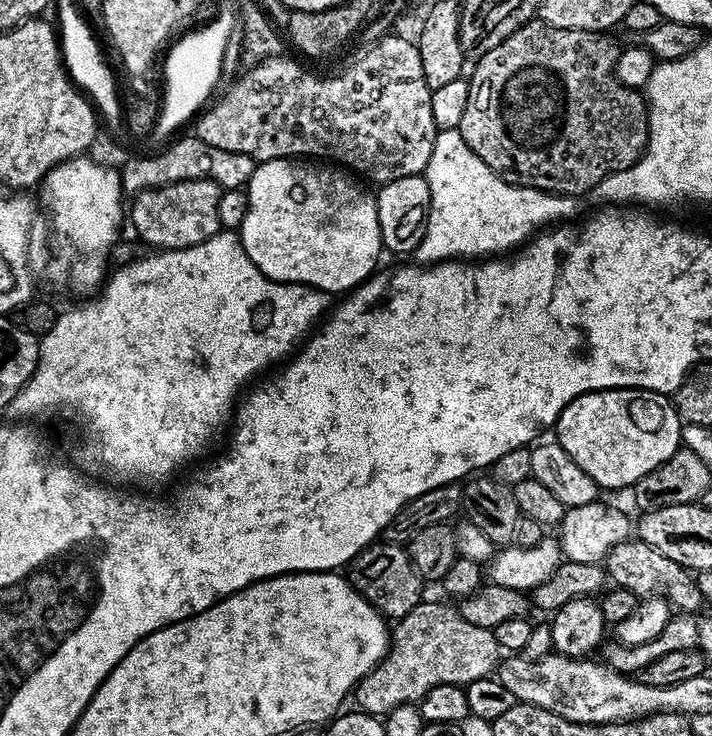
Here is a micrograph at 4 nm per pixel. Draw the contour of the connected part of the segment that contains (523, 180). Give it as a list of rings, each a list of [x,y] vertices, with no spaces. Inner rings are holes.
[[[533,18],[518,30],[514,30],[510,38],[506,38],[501,44],[494,46],[494,50],[475,61],[473,68],[476,69],[468,80],[470,98],[466,98],[466,111],[462,114],[462,122],[458,129],[466,146],[470,146],[470,150],[474,150],[474,154],[478,154],[478,158],[482,158],[482,162],[486,162],[486,166],[490,166],[490,170],[494,170],[506,182],[573,198],[580,198],[583,192],[591,193],[596,185],[601,184],[610,174],[634,166],[634,162],[638,162],[648,145],[648,106],[645,97],[637,89],[620,84],[616,77],[616,60],[621,54],[621,49],[616,48],[610,36],[603,31],[560,29],[558,26],[545,24],[539,18]]]

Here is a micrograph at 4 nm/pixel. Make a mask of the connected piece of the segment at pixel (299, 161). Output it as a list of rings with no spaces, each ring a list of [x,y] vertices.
[[[285,158],[283,160],[266,160],[257,163],[254,174],[250,178],[250,182],[246,185],[248,194],[248,205],[246,206],[246,218],[242,218],[242,226],[238,230],[240,244],[246,250],[246,254],[250,258],[250,262],[254,262],[254,266],[258,266],[258,270],[262,270],[262,274],[271,280],[277,280],[283,284],[305,284],[311,288],[317,288],[329,294],[347,294],[364,280],[368,279],[373,272],[377,271],[380,260],[380,252],[382,253],[382,245],[380,243],[380,227],[378,226],[378,210],[376,209],[375,195],[370,191],[367,192],[363,188],[363,183],[357,182],[347,171],[341,170],[336,166],[329,166],[324,162],[309,162],[304,158]]]

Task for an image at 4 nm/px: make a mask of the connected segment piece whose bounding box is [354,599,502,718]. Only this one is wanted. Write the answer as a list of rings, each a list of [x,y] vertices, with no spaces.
[[[425,599],[414,606],[410,614],[395,621],[384,659],[374,671],[363,676],[354,689],[355,707],[359,711],[383,718],[398,706],[416,704],[426,694],[426,690],[434,690],[434,686],[467,686],[497,671],[502,649],[492,629],[473,626],[471,622],[466,622],[466,618],[462,618],[459,607],[448,604],[435,604]]]

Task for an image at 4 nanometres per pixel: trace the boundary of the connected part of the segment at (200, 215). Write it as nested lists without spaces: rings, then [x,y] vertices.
[[[183,180],[177,184],[167,184],[161,188],[147,188],[145,192],[135,193],[133,202],[130,204],[130,224],[132,220],[132,228],[145,240],[148,244],[153,244],[153,249],[167,250],[170,248],[189,248],[198,242],[206,242],[206,238],[210,238],[214,233],[221,231],[220,219],[218,218],[218,202],[220,201],[220,193],[222,189],[219,184],[215,184],[213,180]]]

